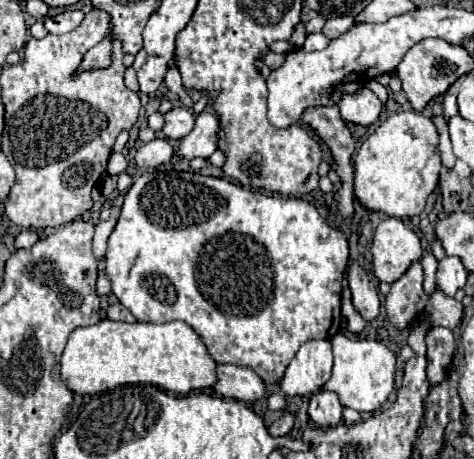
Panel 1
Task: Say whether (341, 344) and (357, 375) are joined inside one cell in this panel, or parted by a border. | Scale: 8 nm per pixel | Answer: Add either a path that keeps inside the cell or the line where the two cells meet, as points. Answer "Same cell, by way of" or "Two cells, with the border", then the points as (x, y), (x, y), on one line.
Same cell, by way of (359, 357)

